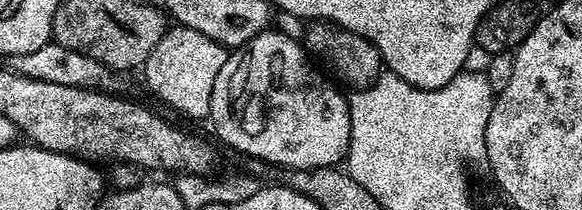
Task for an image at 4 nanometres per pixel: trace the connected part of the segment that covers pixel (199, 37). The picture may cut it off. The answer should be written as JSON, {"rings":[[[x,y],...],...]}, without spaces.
{"rings":[[[179,25],[169,26],[168,30],[154,45],[150,57],[142,68],[148,87],[168,107],[189,115],[192,119],[209,118],[212,109],[212,96],[217,94],[218,73],[222,73],[229,52],[210,37]]]}

